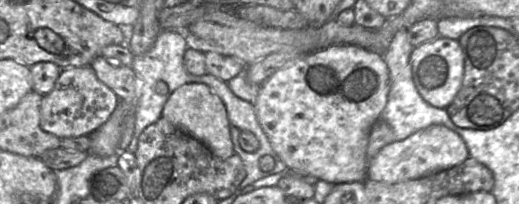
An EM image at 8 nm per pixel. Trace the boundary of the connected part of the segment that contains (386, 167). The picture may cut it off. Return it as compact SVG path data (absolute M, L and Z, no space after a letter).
M431 125L384 146L368 161L366 180L395 184L419 179L459 165L468 157L467 146L460 135L444 125Z

